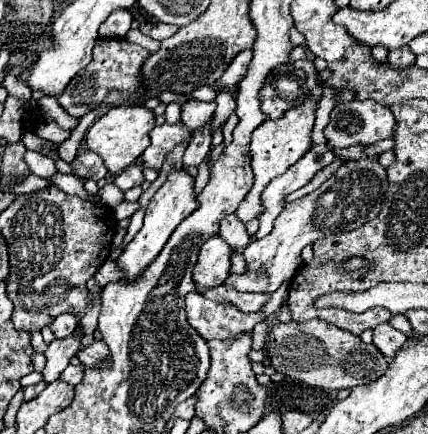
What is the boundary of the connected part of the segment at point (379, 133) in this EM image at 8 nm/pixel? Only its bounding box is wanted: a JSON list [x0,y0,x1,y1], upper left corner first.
[324,101,396,147]

